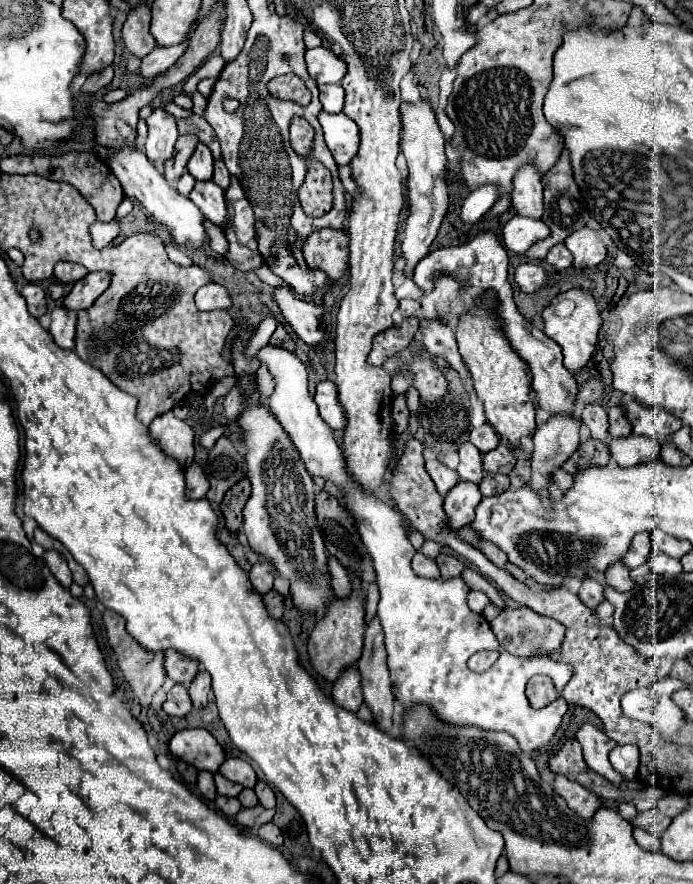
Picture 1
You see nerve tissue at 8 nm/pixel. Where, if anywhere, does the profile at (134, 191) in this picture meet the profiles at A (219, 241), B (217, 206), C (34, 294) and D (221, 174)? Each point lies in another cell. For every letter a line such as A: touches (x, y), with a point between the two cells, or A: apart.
A: touches (204, 229)
B: touches (196, 206)
C: apart
D: apart

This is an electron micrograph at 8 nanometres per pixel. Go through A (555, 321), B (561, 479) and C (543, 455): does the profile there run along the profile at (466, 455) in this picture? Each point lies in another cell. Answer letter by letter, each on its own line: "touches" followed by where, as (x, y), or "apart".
A: apart
B: apart
C: apart

